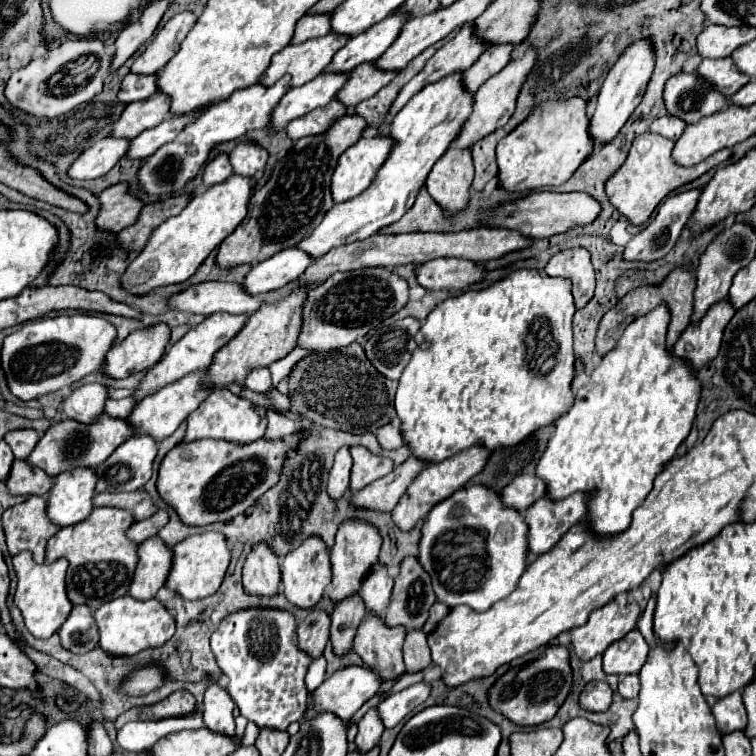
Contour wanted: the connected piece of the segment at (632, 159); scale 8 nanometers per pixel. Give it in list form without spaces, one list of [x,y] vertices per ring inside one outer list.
[[[654,133],[638,135],[634,139],[634,145],[632,145],[632,149],[628,153],[626,163],[608,179],[608,183],[606,183],[608,199],[630,223],[644,225],[650,219],[652,211],[658,207],[658,203],[668,193],[672,193],[674,189],[678,189],[678,187],[682,187],[686,183],[692,183],[694,179],[698,179],[700,175],[704,175],[712,167],[724,163],[732,155],[732,149],[722,149],[722,151],[710,155],[708,159],[704,159],[698,165],[682,167],[682,165],[676,165],[672,161],[672,149],[674,149],[674,141],[670,141],[670,139],[662,137],[662,135],[654,135]]]

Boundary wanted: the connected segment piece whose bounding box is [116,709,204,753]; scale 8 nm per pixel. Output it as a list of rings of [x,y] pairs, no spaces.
[[[194,711],[192,715],[186,717],[172,717],[172,719],[162,719],[162,721],[134,721],[126,723],[116,737],[116,743],[124,751],[132,753],[144,753],[148,751],[158,739],[172,731],[182,731],[182,729],[200,729],[204,727],[202,723],[202,711]]]

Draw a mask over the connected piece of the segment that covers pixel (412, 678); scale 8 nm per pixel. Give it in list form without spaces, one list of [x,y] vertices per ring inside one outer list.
[[[426,670],[420,671],[414,674],[405,674],[394,686],[387,691],[385,698],[389,697],[390,695],[397,693],[415,683],[423,681],[424,674]]]

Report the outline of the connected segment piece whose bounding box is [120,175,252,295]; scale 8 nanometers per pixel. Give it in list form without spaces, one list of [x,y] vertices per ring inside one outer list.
[[[232,175],[228,181],[214,185],[192,197],[192,201],[182,209],[180,215],[170,217],[160,227],[156,227],[146,241],[144,249],[128,263],[122,273],[120,287],[132,295],[148,295],[150,291],[174,283],[184,283],[198,271],[202,261],[216,249],[244,219],[248,199],[252,195],[252,181],[248,177]]]

